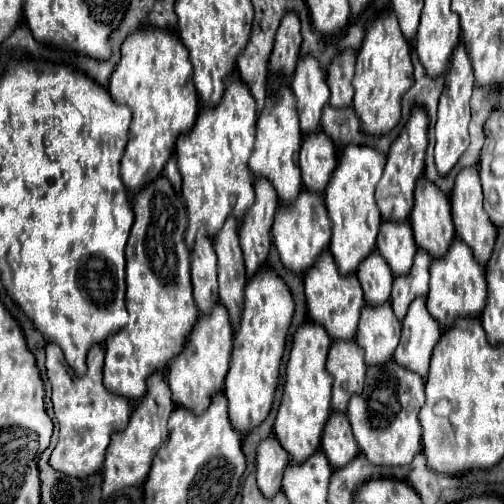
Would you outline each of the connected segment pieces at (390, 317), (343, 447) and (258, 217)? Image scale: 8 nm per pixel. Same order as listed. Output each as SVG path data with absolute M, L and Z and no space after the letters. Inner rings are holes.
M364 305L360 313L356 343L366 353L366 365L382 365L392 359L400 341L402 323L394 315L392 305Z
M336 411L330 413L322 433L322 451L334 469L344 467L348 461L356 457L358 445L350 431L346 413L336 413Z
M256 177L254 193L254 203L246 211L238 229L248 277L252 277L252 273L256 273L256 269L266 263L270 249L270 227L278 207L276 189L264 177Z

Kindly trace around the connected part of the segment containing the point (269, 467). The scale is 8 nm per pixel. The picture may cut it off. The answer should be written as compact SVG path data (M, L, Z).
M274 435L266 437L260 441L258 451L256 451L256 479L258 479L258 489L262 491L264 497L274 497L280 491L280 481L284 467L288 465L288 453L284 447L276 441Z

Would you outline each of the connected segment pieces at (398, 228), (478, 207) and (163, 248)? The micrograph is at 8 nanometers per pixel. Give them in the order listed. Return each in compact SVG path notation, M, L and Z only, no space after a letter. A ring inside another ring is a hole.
M382 221L378 233L378 249L388 261L394 275L408 273L412 267L412 257L416 253L416 243L412 237L412 227L408 221Z
M466 167L458 173L452 195L450 195L450 205L452 205L452 217L454 217L454 227L456 227L456 237L460 237L476 255L476 261L484 267L488 263L488 257L494 249L496 241L496 227L492 221L488 223L488 215L484 213L482 207L482 187L478 179L478 169L476 167Z
M158 177L148 183L134 197L134 225L130 231L130 239L126 243L126 309L130 313L130 323L126 325L122 337L108 337L106 361L104 361L104 387L116 395L122 395L130 401L140 401L146 393L146 379L154 371L164 371L166 363L180 353L184 347L186 335L194 327L198 319L198 309L192 299L190 285L190 249L186 247L186 209L182 199L172 189L166 177Z

